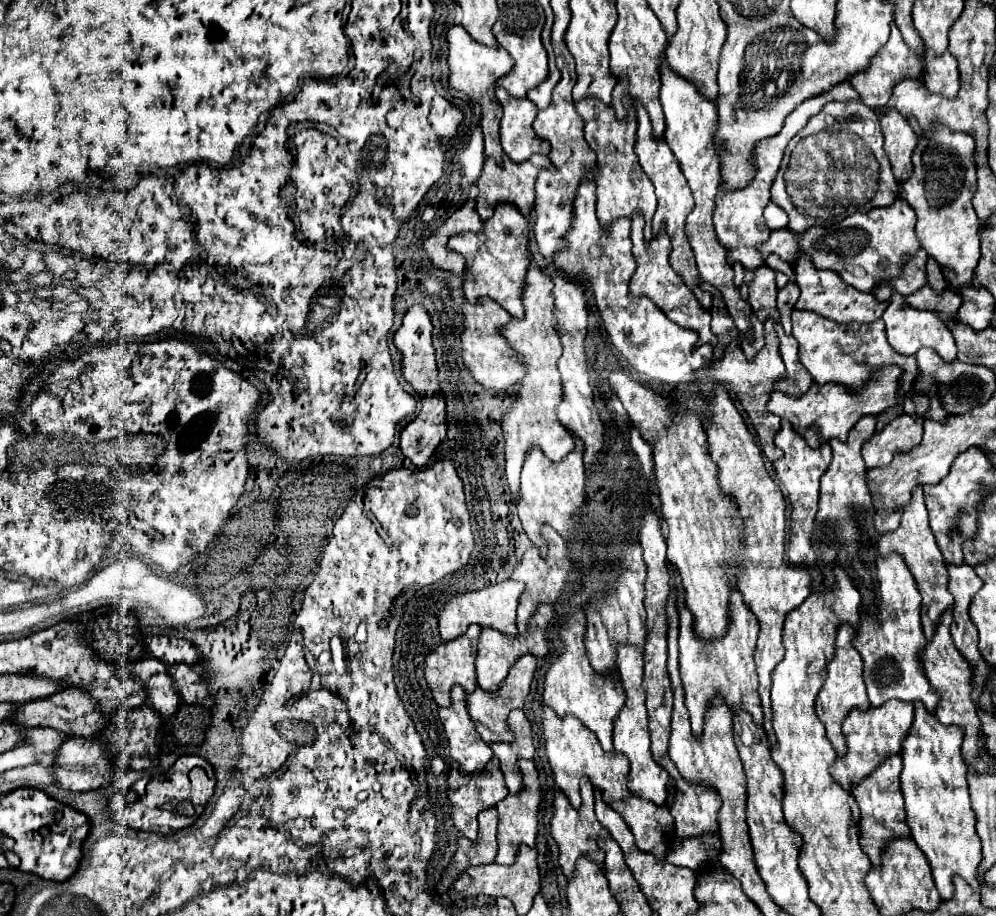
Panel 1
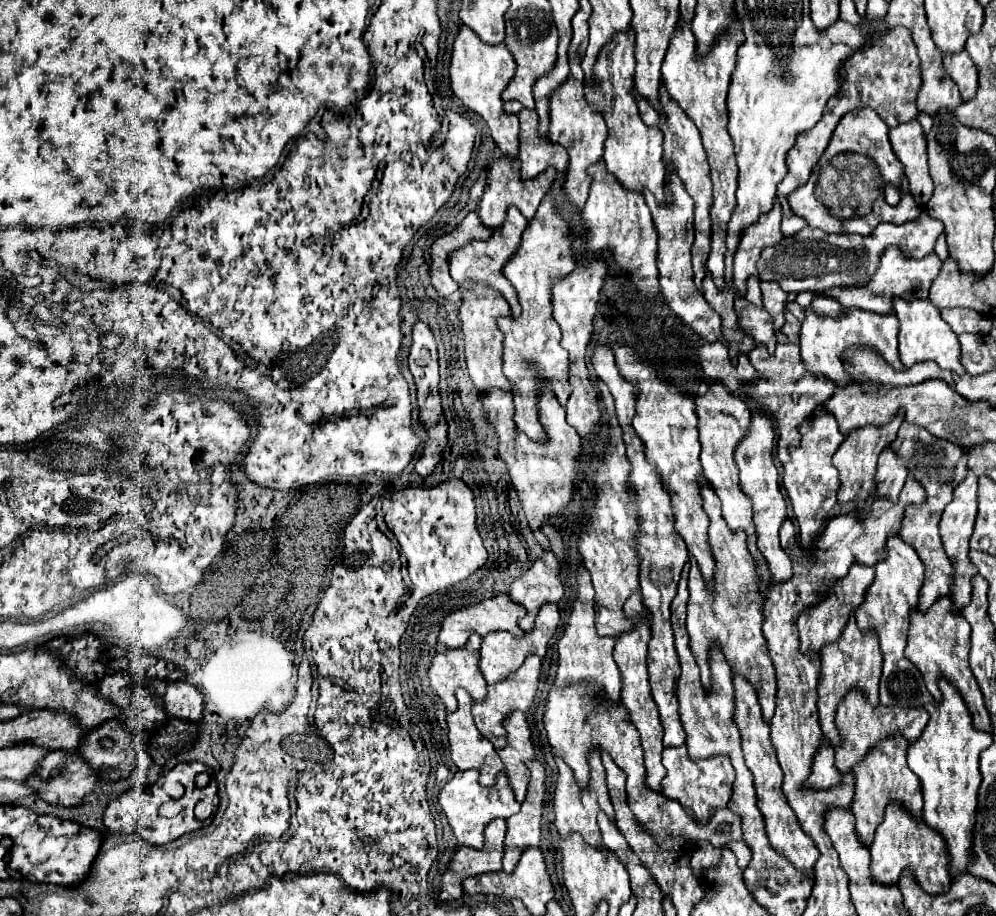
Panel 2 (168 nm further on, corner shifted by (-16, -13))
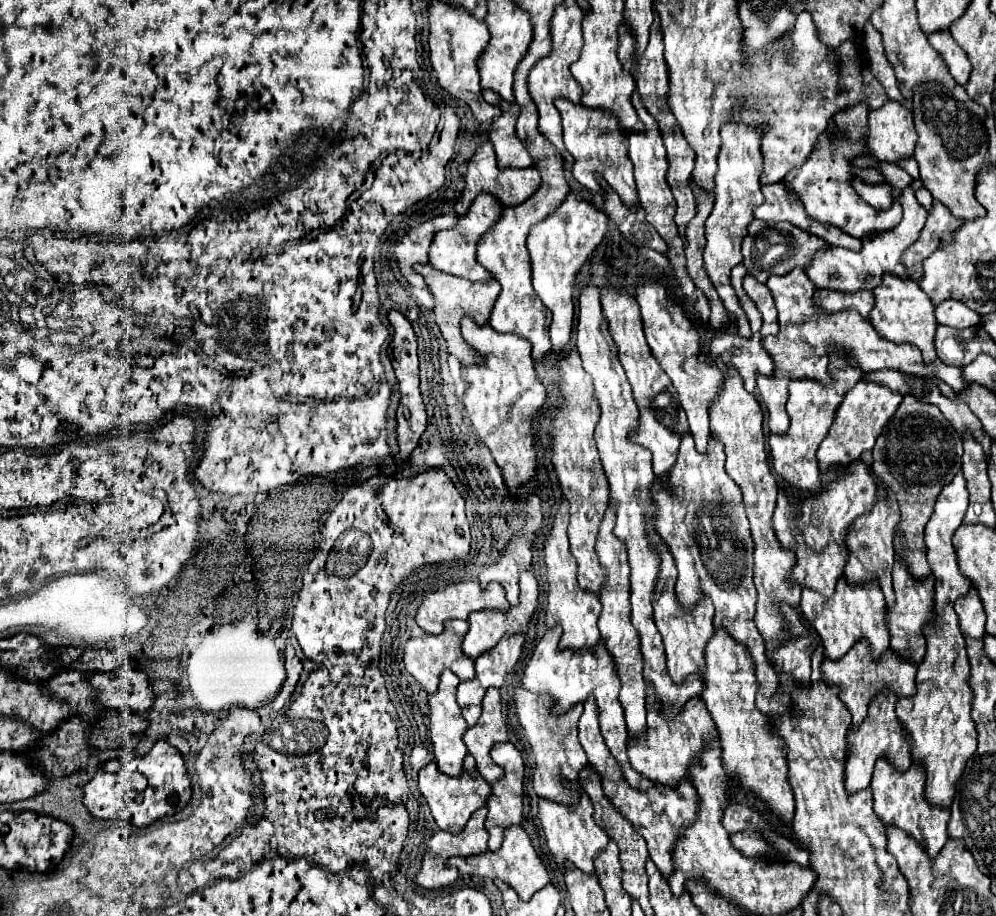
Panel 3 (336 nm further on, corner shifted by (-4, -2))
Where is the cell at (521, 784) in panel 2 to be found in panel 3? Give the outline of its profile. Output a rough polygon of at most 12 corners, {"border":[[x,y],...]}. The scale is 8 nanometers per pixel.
{"border":[[488,689],[482,715],[464,733],[480,775],[492,783],[504,769],[492,763],[494,743],[508,741],[498,689]]}

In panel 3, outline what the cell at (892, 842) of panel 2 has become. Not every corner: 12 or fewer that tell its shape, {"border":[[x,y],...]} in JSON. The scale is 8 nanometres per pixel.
{"border":[[878,759],[874,811],[936,855],[948,807],[924,799],[924,767]]}

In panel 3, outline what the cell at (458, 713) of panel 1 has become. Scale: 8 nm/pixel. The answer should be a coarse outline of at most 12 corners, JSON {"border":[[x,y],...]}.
{"border":[[440,675],[430,697],[430,735],[438,769],[460,775],[468,729],[456,703],[460,679]]}

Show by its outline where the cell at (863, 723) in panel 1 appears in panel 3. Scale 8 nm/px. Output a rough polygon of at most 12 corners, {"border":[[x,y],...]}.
{"border":[[868,643],[820,671],[852,713],[864,721],[880,683],[898,697],[916,693],[916,663],[892,651],[872,659]]}

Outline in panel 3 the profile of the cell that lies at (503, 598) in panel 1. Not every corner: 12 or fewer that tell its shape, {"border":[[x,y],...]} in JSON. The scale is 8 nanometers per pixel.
{"border":[[462,581],[426,595],[416,613],[424,633],[480,609],[506,611],[504,589]]}

